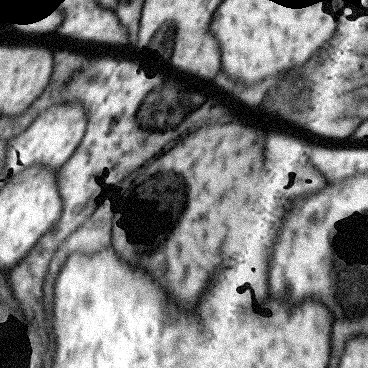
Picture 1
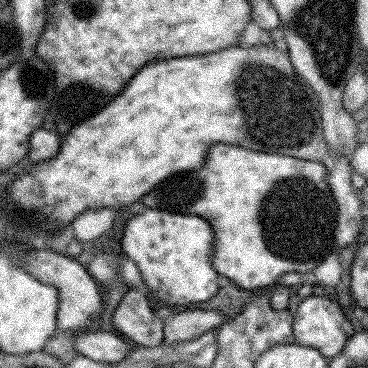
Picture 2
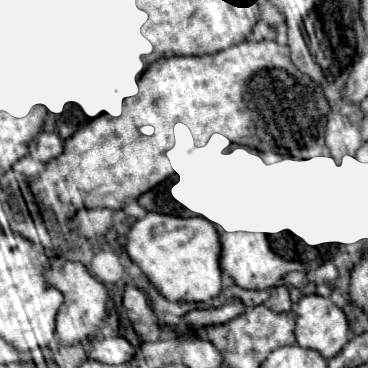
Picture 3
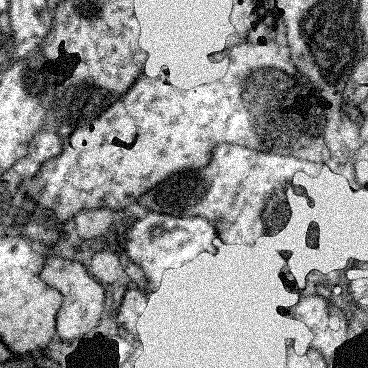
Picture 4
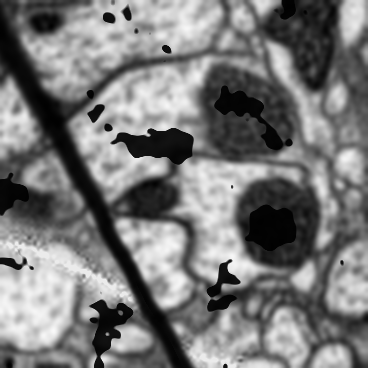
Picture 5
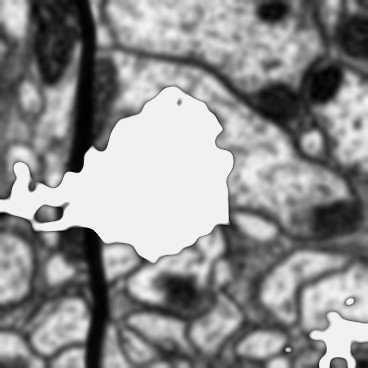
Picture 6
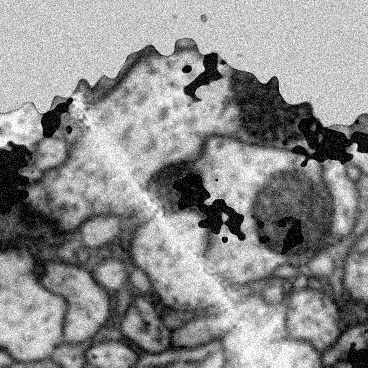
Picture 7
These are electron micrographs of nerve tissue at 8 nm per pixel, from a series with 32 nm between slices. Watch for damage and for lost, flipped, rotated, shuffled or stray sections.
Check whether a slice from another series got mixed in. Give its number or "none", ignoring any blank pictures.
1

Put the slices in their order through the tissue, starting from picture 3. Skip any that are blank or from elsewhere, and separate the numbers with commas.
3, 4, 7, 2, 5, 6

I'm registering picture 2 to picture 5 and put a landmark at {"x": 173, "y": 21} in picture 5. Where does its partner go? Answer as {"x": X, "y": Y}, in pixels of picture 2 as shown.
{"x": 191, "y": 19}

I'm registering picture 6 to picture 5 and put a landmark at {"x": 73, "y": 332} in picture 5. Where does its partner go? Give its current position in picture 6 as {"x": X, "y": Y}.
{"x": 300, "y": 335}

